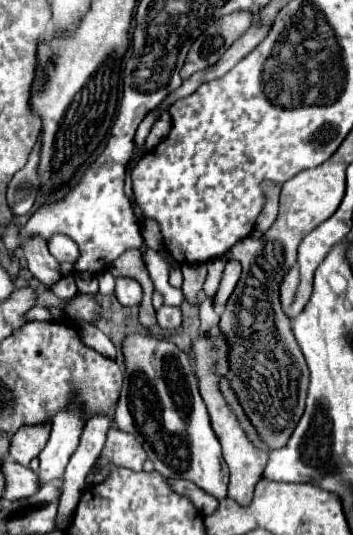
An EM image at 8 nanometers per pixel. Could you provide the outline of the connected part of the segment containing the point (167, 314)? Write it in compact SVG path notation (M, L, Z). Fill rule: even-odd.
M162 305L158 311L158 325L164 329L164 331L176 331L182 323L182 315L180 315L180 309L176 307L166 307Z

